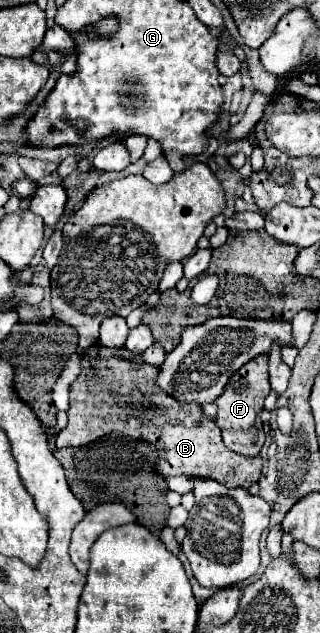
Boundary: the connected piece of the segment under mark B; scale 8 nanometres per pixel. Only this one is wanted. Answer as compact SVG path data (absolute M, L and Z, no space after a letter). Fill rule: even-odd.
M92 344L90 348L80 348L80 374L78 378L70 384L70 410L68 410L68 426L56 434L56 448L68 448L68 446L84 446L94 440L98 440L104 434L110 432L120 432L124 436L132 436L138 440L148 440L152 442L158 452L160 460L156 464L156 470L164 478L172 476L192 476L192 478L212 478L218 480L226 486L244 486L248 488L250 484L258 482L262 474L262 458L260 456L242 456L232 450L228 450L222 442L220 428L216 426L214 418L204 416L202 406L198 402L188 402L180 404L174 396L166 394L158 384L156 376L160 374L158 366L152 364L134 364L126 358L116 356L114 348L104 348L102 344ZM146 402L154 402L156 410L148 410Z

